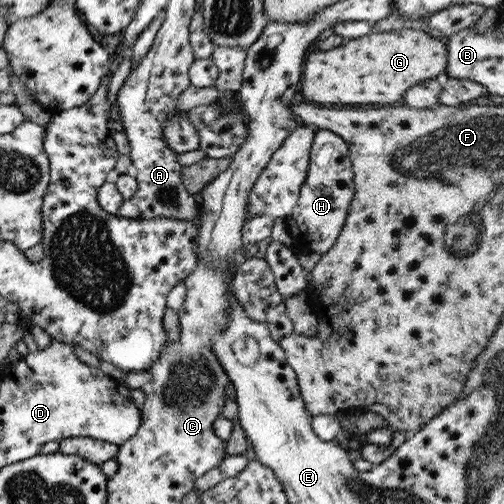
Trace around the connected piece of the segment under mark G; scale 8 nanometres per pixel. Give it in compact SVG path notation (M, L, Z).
M397 27L389 32L346 40L337 48L309 54L301 77L304 99L319 104L393 104L407 88L431 80L446 70L445 40L431 38L419 30Z

